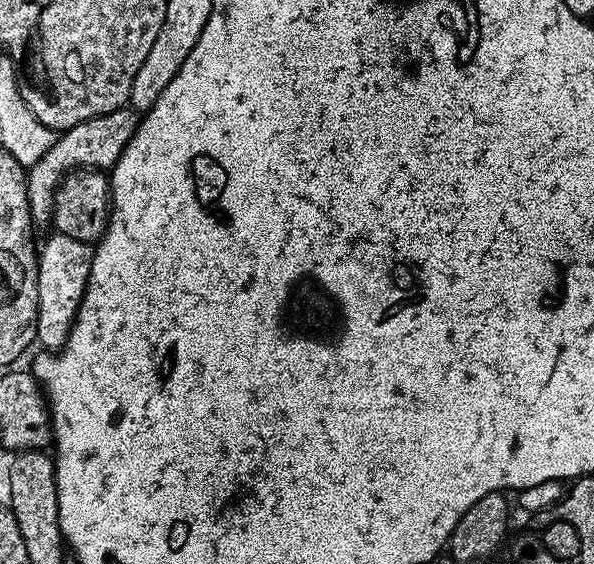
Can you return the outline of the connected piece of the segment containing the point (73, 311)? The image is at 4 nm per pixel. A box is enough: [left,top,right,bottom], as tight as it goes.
[36,231,93,350]

